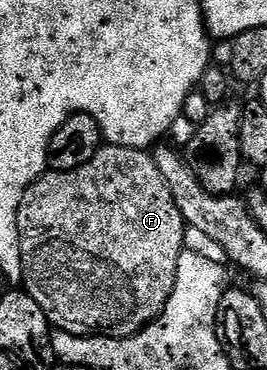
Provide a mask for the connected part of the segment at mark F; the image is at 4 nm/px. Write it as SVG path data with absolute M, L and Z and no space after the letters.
M103 146L83 166L66 172L46 171L45 175L33 183L25 193L22 194L16 205L17 221L19 222L19 254L23 258L23 270L25 278L23 281L24 291L29 293L35 302L49 315L50 325L54 329L62 328L73 336L93 336L89 338L100 338L102 336L116 336L128 338L142 332L149 324L160 316L161 311L167 306L167 298L175 290L175 278L179 270L179 258L186 251L185 231L187 225L183 214L179 214L179 206L175 206L175 198L171 198L171 190L159 174L159 166L155 166L152 155L140 148L114 148Z

